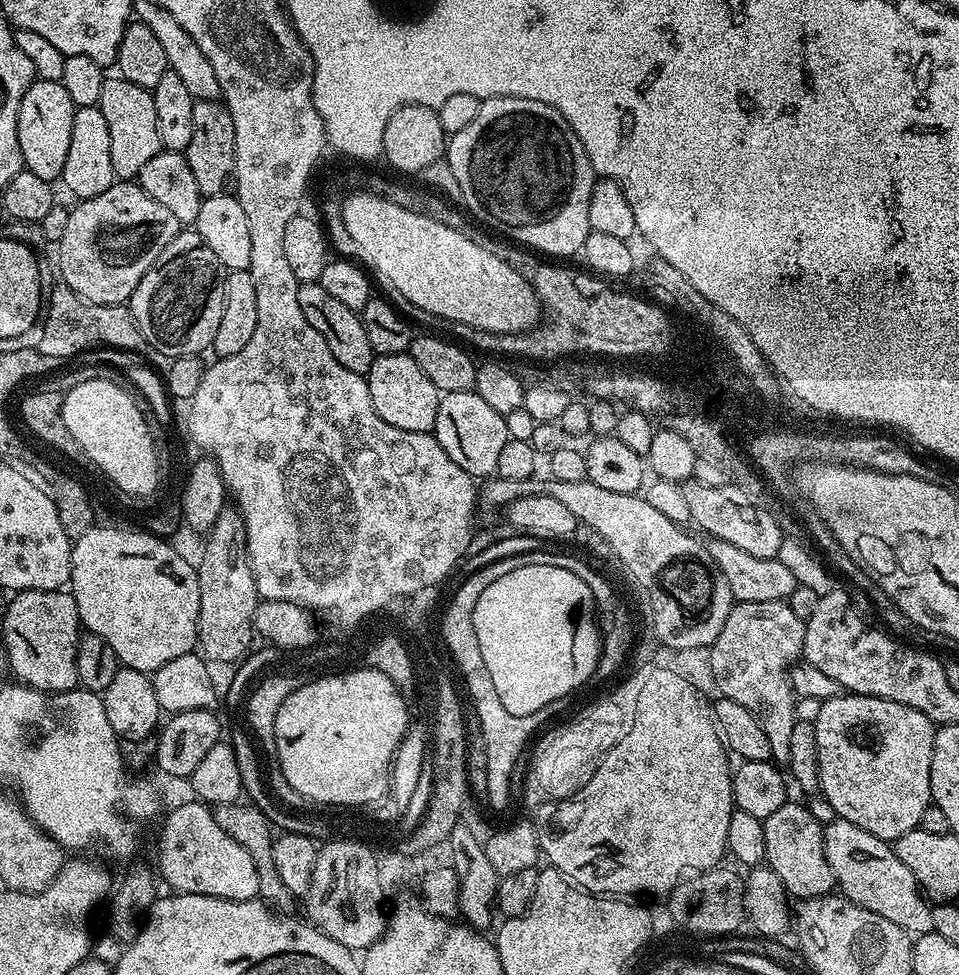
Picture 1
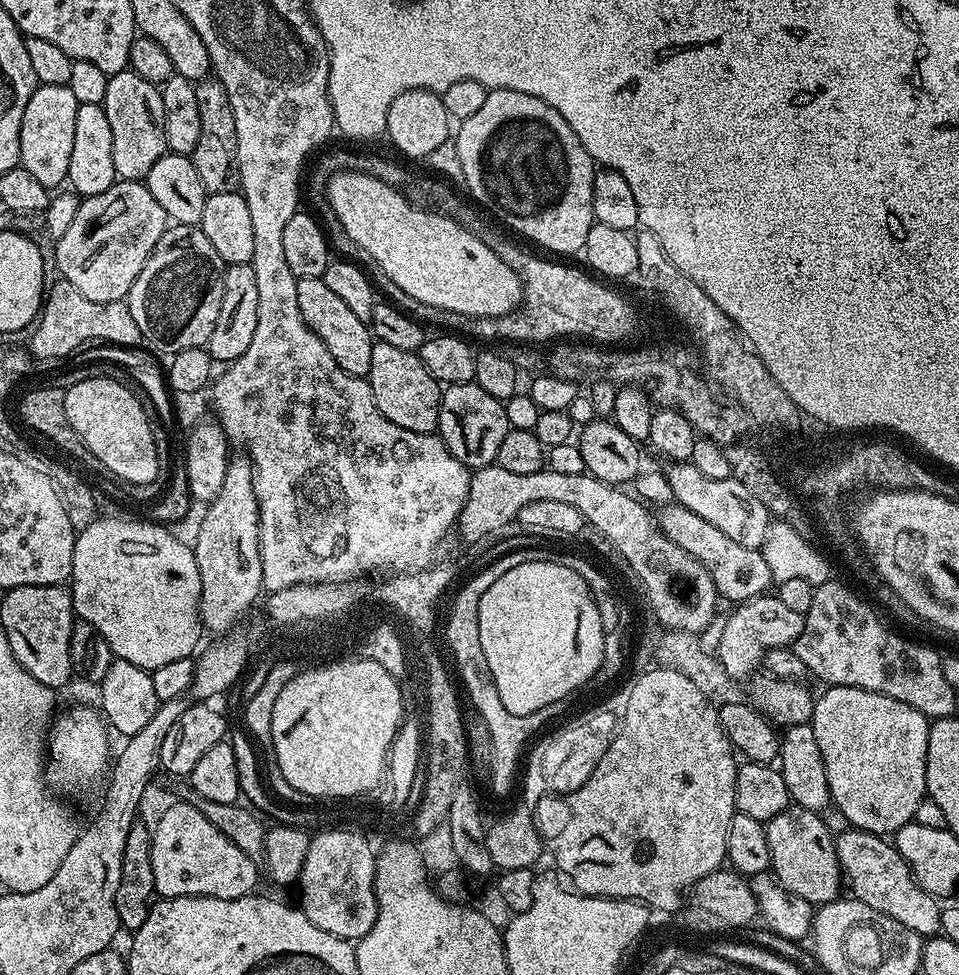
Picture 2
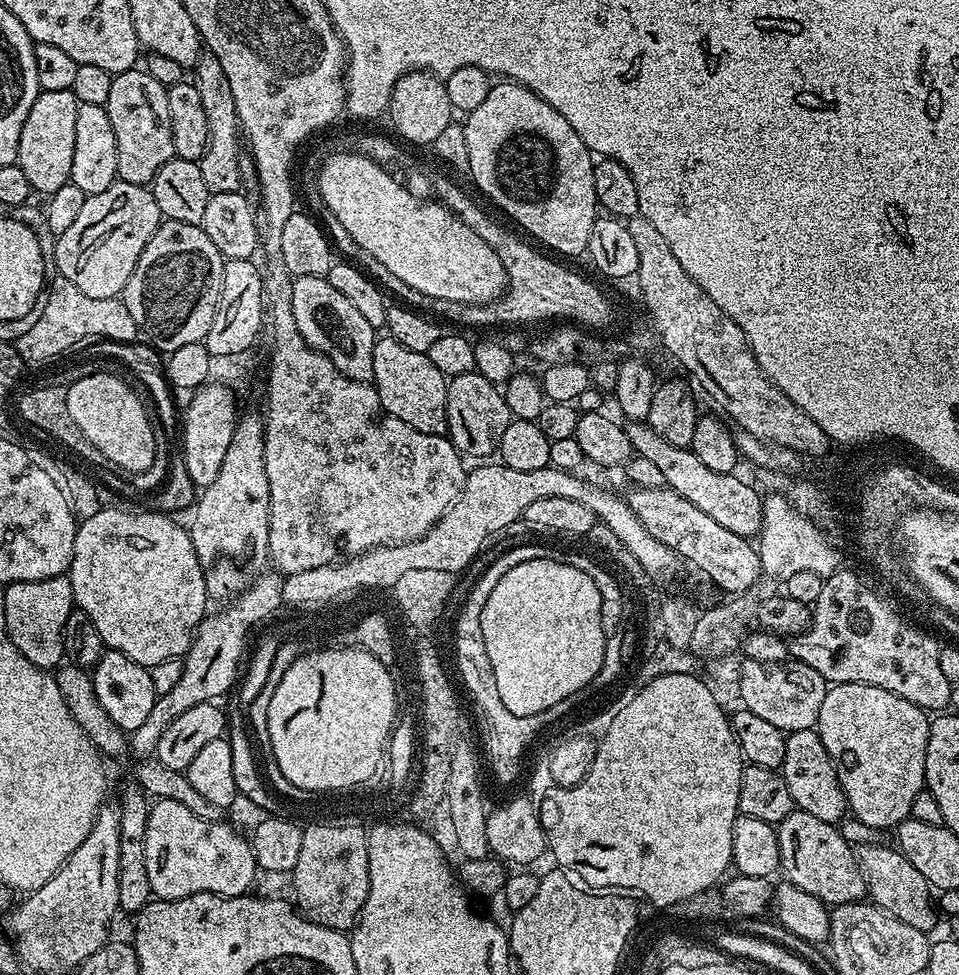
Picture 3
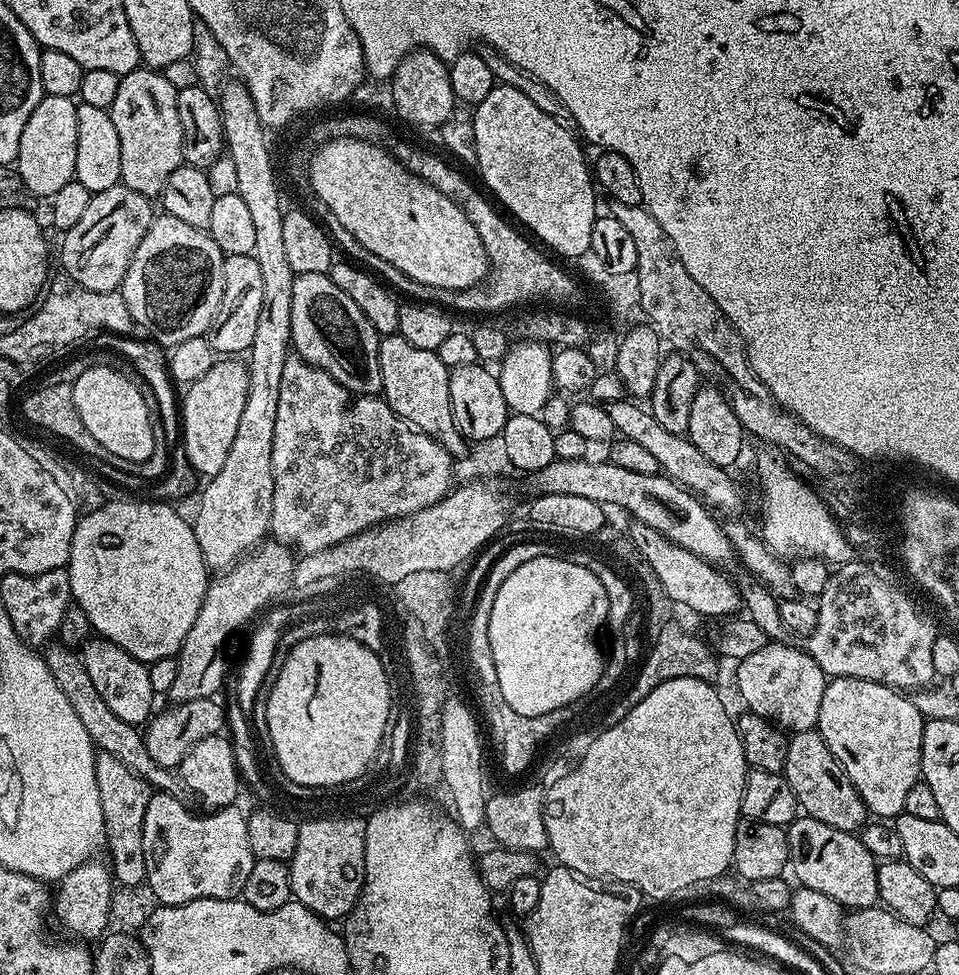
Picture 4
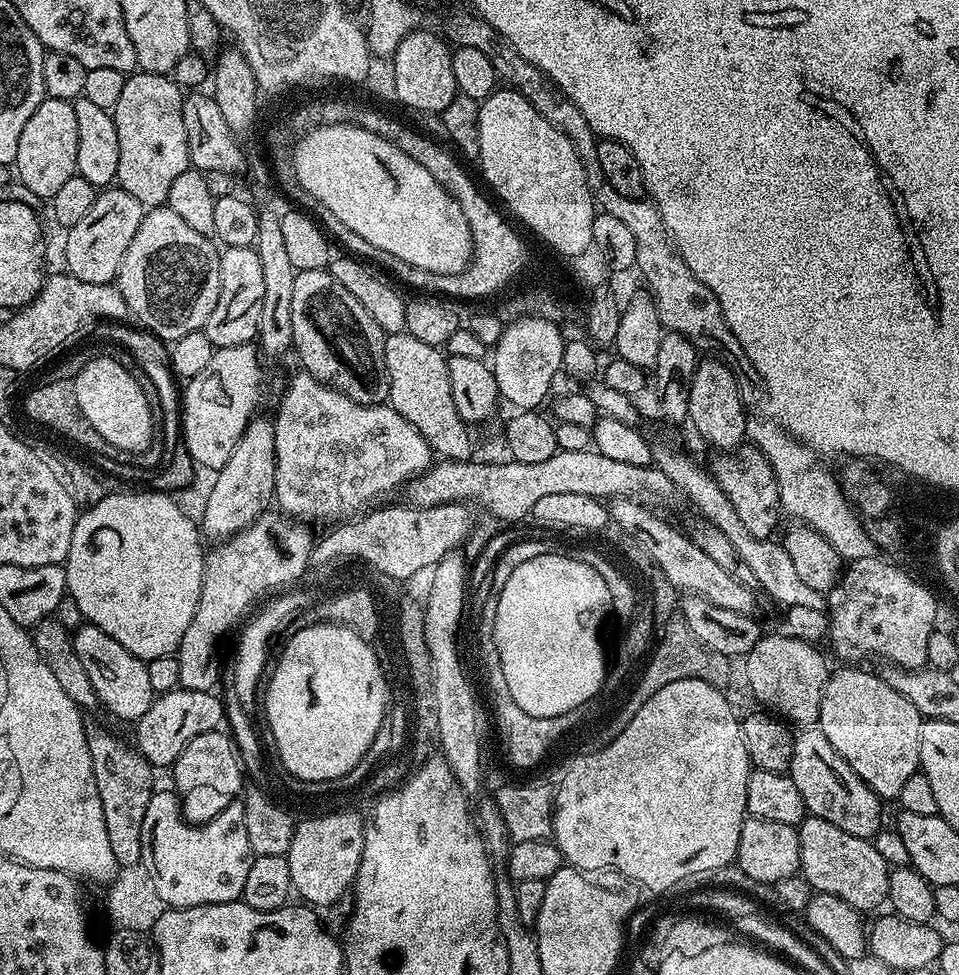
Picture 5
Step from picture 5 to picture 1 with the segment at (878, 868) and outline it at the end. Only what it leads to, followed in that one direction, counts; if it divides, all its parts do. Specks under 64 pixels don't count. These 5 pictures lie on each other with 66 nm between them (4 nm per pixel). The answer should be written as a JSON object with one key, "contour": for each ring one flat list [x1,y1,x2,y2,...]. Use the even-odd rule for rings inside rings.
{"contour":[[789,802,778,806,770,818,764,820,766,834,767,867,778,874,785,892,797,901,827,896,836,888,834,870,830,870,830,862,826,862,824,849,824,825,811,813,803,803]]}

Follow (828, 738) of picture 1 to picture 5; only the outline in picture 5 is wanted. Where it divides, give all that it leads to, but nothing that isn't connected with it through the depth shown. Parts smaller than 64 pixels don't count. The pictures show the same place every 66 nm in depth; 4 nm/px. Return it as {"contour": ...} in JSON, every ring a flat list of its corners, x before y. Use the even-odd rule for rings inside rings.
{"contour":[[840,666,831,673,825,683,821,696,821,710,818,727,826,738,830,738,830,746,850,762,854,774,874,790,881,801,895,801,900,795,902,786,920,767,920,726,922,717,920,711,898,690,894,690,885,682,883,675,863,672,860,666]]}

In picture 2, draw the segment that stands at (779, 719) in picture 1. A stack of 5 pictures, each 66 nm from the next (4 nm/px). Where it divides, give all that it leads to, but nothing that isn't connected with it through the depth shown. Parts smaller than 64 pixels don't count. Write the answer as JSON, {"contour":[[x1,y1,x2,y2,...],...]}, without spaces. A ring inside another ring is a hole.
{"contour":[[779,595,756,596,752,600,735,605,732,611,734,612,724,620,718,651,719,666,725,677,733,676,736,680,744,680,752,675,755,677,756,667,759,669,763,665,764,655,771,648,788,648,804,635,806,617,785,606]]}

